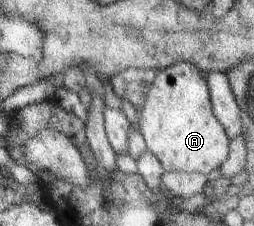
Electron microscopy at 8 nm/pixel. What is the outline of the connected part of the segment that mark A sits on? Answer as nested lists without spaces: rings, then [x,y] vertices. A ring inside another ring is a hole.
[[[175,62],[156,72],[137,124],[145,151],[155,156],[165,172],[207,174],[227,159],[229,138],[213,117],[203,73],[189,62]]]

